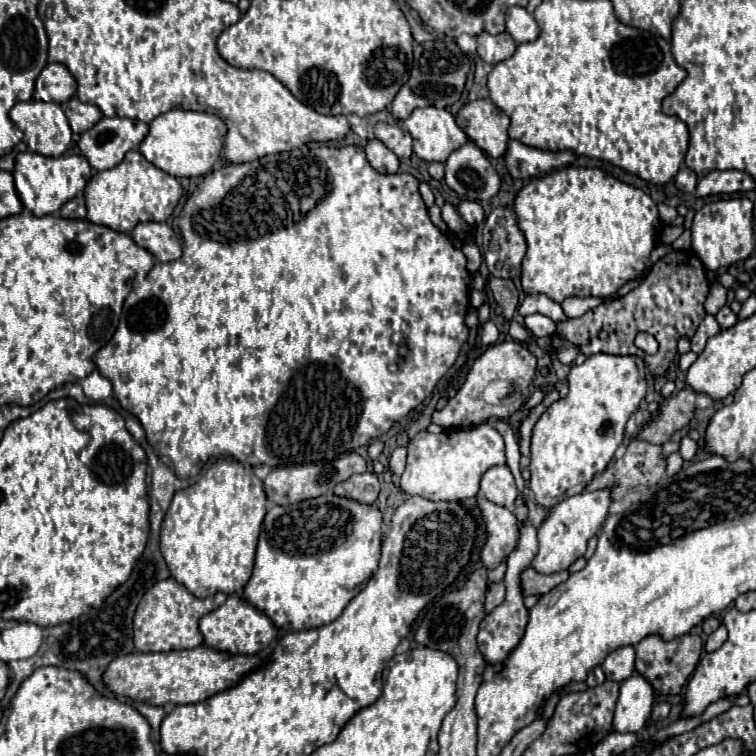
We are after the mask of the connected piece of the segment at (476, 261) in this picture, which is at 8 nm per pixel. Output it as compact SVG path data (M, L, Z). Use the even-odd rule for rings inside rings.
M469 242L469 244L463 246L463 254L467 256L467 270L469 272L477 272L479 266L481 266L481 252L479 252L479 248L473 242Z

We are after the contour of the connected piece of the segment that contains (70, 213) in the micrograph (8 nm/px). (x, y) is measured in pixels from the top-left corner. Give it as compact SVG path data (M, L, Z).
M77 194L75 198L69 200L67 204L63 204L61 208L61 216L67 219L84 219L86 217L86 206L83 202L83 194Z

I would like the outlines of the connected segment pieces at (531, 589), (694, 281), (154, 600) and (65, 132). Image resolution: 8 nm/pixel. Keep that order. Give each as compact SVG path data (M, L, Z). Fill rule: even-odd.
M529 568L529 570L523 572L521 582L523 582L523 592L525 592L525 596L529 596L529 594L541 596L541 594L547 594L549 590L553 590L557 584L565 582L567 578L569 578L569 572L567 572L567 570L545 576L545 574L539 574L539 572L535 572L533 568Z
M675 250L667 256L663 256L659 262L655 262L651 272L647 274L647 278L635 290L631 290L627 296L613 300L609 304L599 304L597 308L585 312L579 318L559 322L557 334L561 338L565 338L567 342L579 346L585 356L591 356L597 352L641 356L649 364L649 372L653 376L661 376L661 374L665 374L665 370L669 368L669 364L673 362L673 358L677 354L677 340L681 336L693 338L697 326L707 316L705 308L703 308L707 294L709 294L709 282L705 276L705 266L697 258L697 254L693 250L687 250L687 252ZM601 330L607 332L605 340L597 338L597 334ZM637 332L647 332L647 334L655 336L655 340L659 342L659 352L655 356L641 352L633 344Z
M173 578L161 580L145 592L141 598L137 612L133 616L133 644L137 652L169 652L197 648L203 644L203 636L199 632L199 618L219 608L225 602L225 594L219 592L213 598L195 598L191 592L177 584Z
M43 100L17 102L9 118L25 134L23 140L31 152L57 158L71 144L71 128L59 104Z

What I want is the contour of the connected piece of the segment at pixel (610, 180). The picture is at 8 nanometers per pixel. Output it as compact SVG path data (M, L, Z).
M561 168L525 184L513 202L517 226L527 240L527 254L521 266L525 294L545 294L555 302L567 296L613 296L623 284L637 278L657 244L657 204L639 188L629 186L599 168Z

